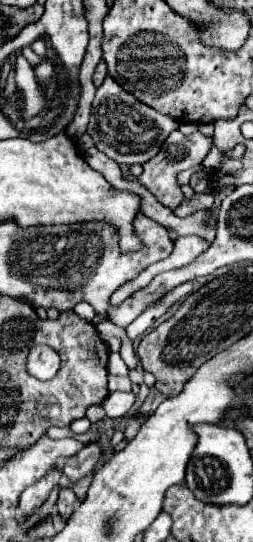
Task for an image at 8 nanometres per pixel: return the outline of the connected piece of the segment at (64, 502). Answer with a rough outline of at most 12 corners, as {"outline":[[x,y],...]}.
{"outline":[[61,488],[57,510],[63,520],[77,506],[77,496],[71,488]]}

